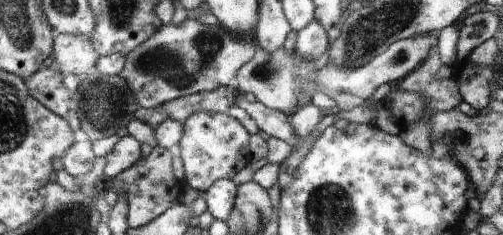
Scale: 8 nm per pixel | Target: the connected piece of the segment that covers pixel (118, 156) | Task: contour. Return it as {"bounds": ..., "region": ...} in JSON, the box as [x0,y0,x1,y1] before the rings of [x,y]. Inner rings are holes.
{"bounds":[103,135,141,180],"region":[[[132,135],[120,137],[105,157],[103,180],[114,178],[120,172],[134,166],[141,159],[141,142]]]}

